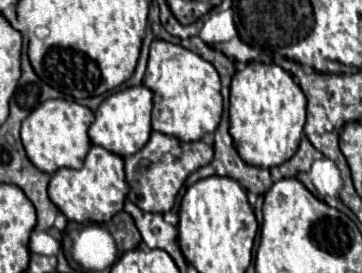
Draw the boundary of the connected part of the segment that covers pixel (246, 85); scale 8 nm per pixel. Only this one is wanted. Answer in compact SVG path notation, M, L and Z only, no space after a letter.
M247 63L231 81L231 137L241 159L257 167L275 167L293 157L303 137L307 99L291 73L275 63Z

